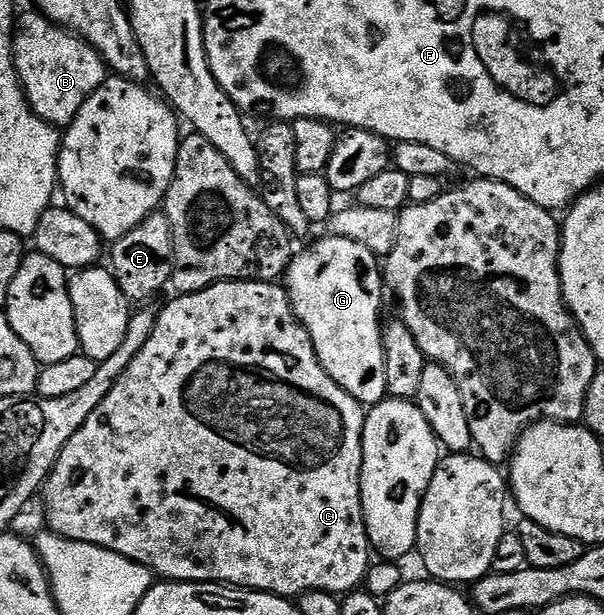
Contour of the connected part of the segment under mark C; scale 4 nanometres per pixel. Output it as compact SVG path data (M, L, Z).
M225 280L219 284L213 284L203 292L187 292L173 297L171 304L166 304L158 312L158 321L152 330L152 338L144 342L144 350L132 358L132 366L120 374L116 386L108 390L108 398L92 410L88 422L72 434L72 438L64 446L64 450L58 456L46 478L44 485L44 496L46 492L46 524L45 527L57 536L63 536L76 542L88 542L92 546L100 546L104 550L112 550L116 554L124 554L124 558L132 558L132 562L144 565L154 573L155 577L166 582L209 582L211 584L225 584L236 588L245 588L255 592L270 592L274 596L285 596L287 598L301 598L305 592L333 592L335 594L349 594L363 587L366 576L369 574L372 565L372 549L370 539L366 533L366 523L362 513L362 431L366 421L366 412L363 405L359 404L356 398L352 398L339 386L336 381L324 370L324 366L318 361L318 355L314 349L312 338L306 327L298 321L294 308L290 305L290 295L286 293L285 287L274 282L263 282L260 280Z

